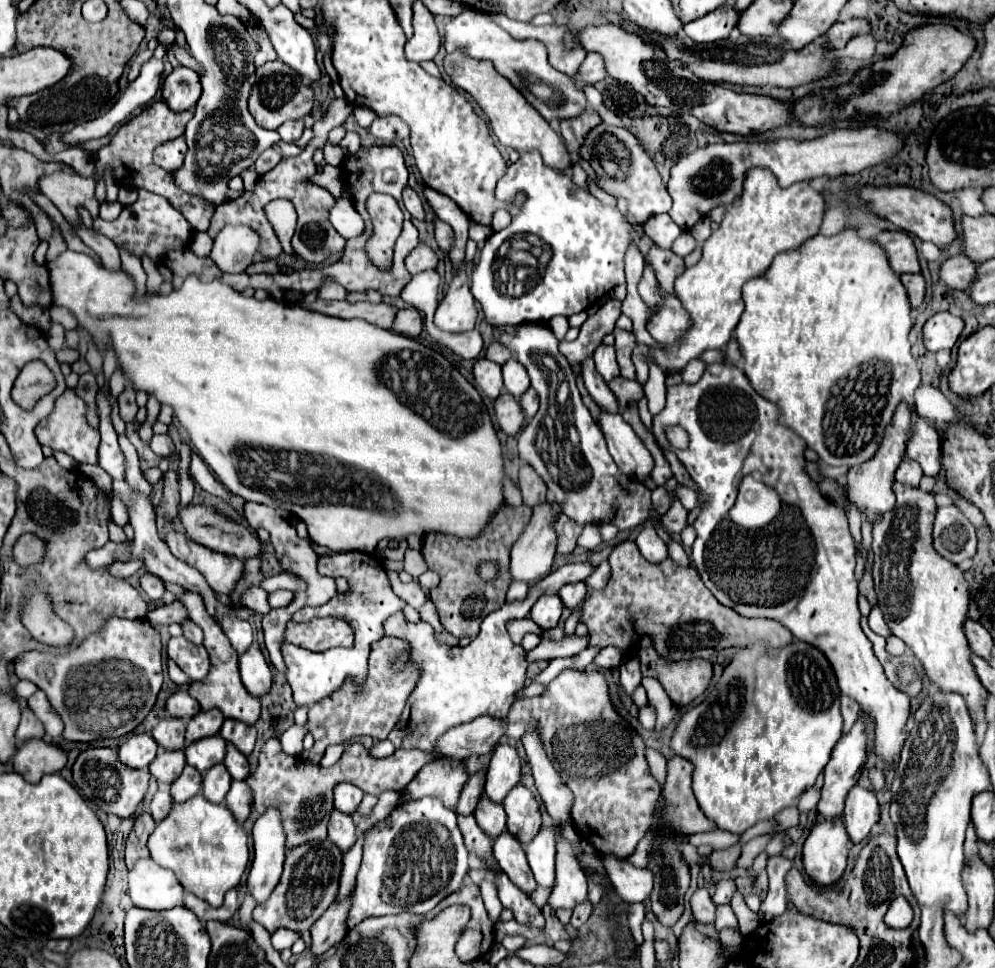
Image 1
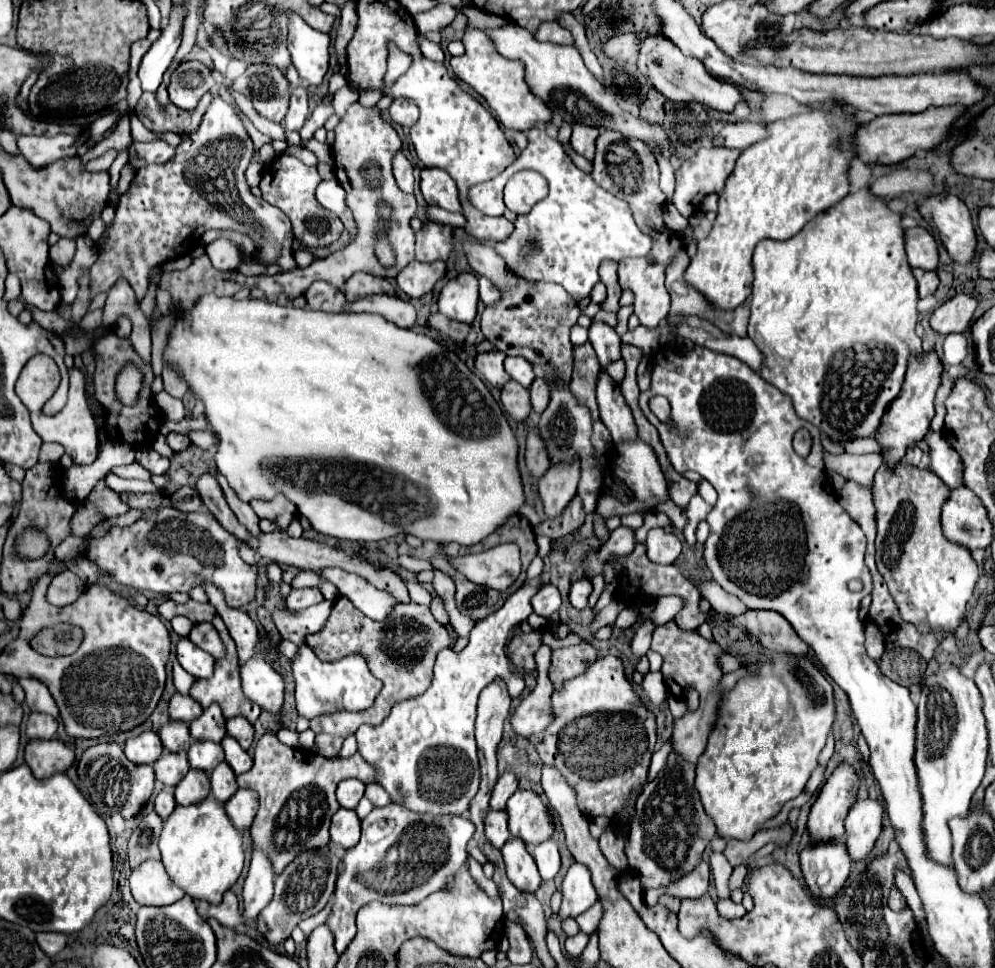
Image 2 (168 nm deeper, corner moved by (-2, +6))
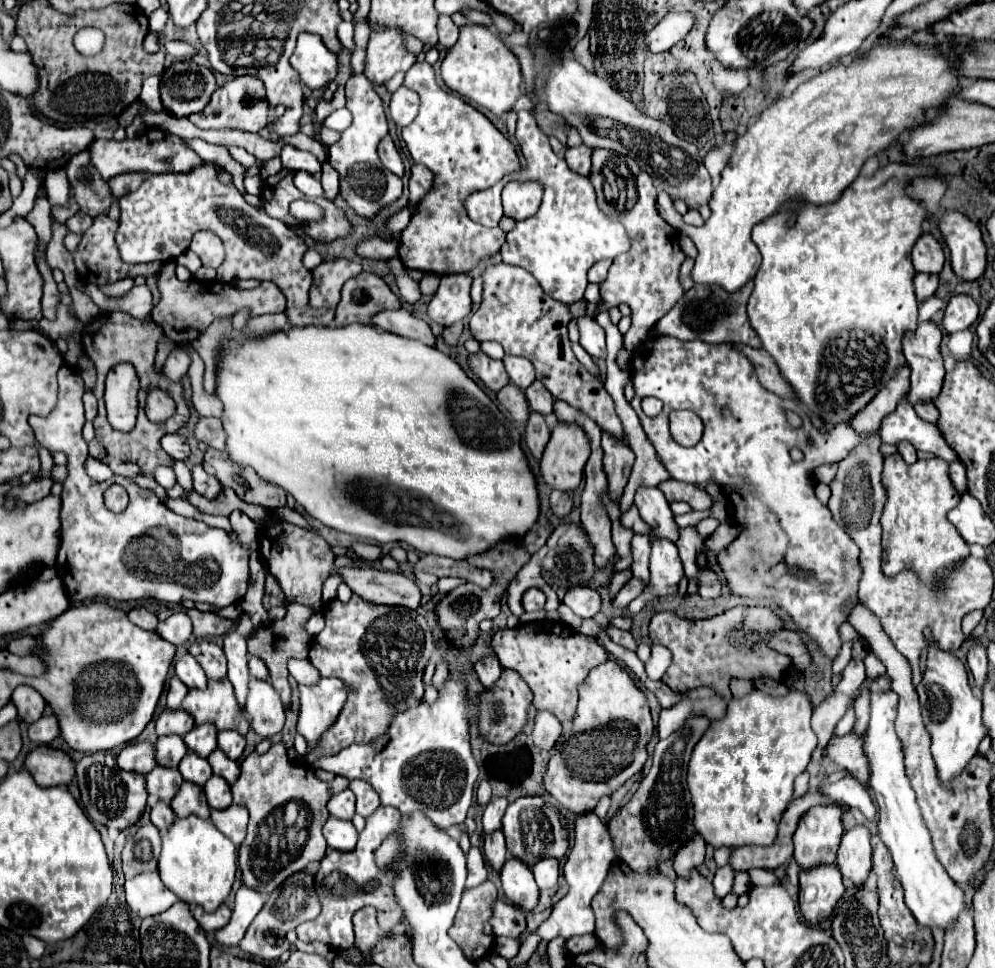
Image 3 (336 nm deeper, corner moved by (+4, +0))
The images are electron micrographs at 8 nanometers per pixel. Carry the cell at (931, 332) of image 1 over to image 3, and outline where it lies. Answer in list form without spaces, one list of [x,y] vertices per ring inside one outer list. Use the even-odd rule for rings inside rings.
[[[953,295],[945,307],[941,329],[947,333],[963,331],[979,317],[979,305],[969,295]]]

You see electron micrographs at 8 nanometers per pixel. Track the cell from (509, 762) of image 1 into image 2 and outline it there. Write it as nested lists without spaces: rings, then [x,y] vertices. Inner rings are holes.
[[[509,771],[505,775],[501,775],[493,787],[493,795],[491,795],[491,809],[495,811],[503,811],[507,799],[517,791],[517,779],[515,775],[511,775]]]

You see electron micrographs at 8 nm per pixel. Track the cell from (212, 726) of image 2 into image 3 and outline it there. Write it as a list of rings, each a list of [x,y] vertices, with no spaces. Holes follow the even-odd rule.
[[[211,723],[197,725],[185,735],[185,745],[201,757],[207,757],[213,749],[217,749],[217,729]]]

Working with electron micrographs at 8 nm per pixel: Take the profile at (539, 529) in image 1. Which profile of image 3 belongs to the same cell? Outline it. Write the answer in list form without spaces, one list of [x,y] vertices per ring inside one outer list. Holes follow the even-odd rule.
[[[557,425],[541,459],[541,477],[549,489],[575,491],[589,457],[589,439],[577,425]]]

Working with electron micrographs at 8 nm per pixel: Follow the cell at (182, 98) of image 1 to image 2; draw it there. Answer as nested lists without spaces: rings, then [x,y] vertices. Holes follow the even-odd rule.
[[[183,61],[171,75],[169,99],[181,109],[195,109],[199,99],[215,85],[211,69],[201,61]]]

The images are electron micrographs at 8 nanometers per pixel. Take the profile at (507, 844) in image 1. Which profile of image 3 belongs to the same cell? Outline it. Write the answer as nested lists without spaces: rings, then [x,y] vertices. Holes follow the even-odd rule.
[[[509,857],[501,869],[501,883],[503,883],[503,891],[511,899],[511,903],[515,903],[523,909],[529,909],[529,911],[537,905],[539,889],[535,885],[531,869],[523,861]]]

